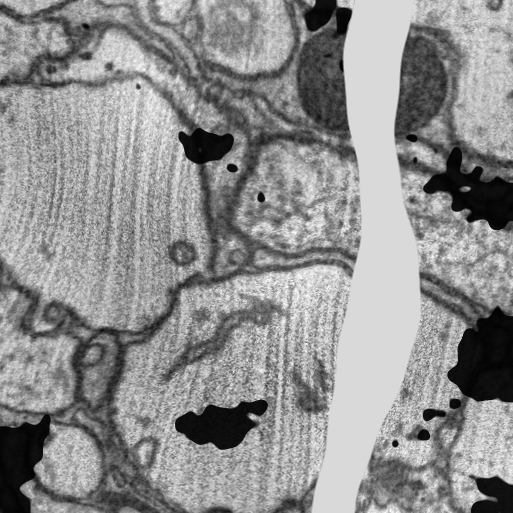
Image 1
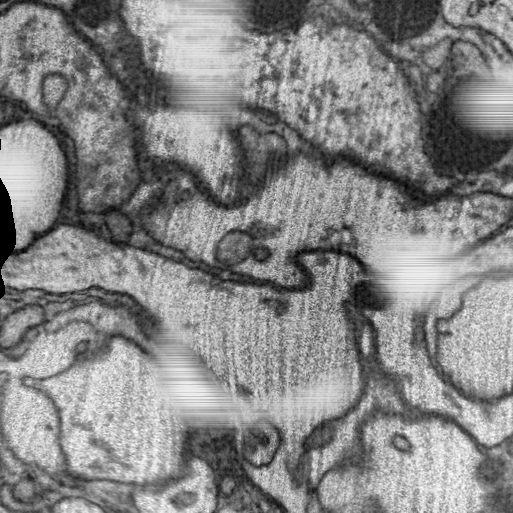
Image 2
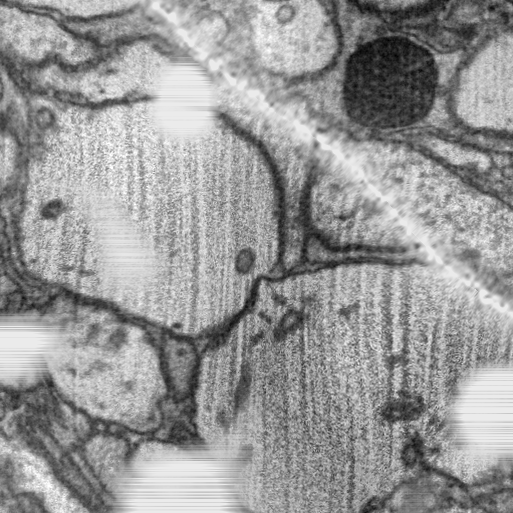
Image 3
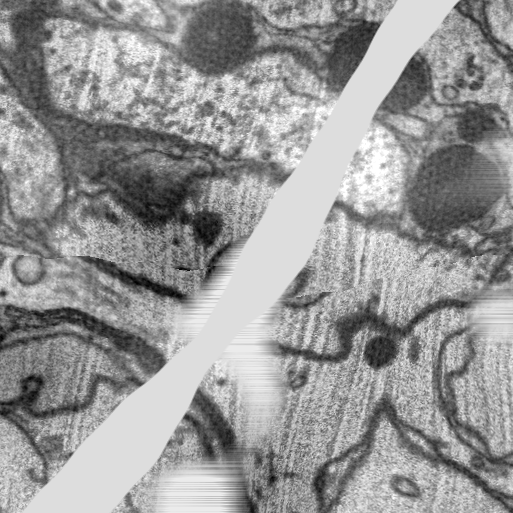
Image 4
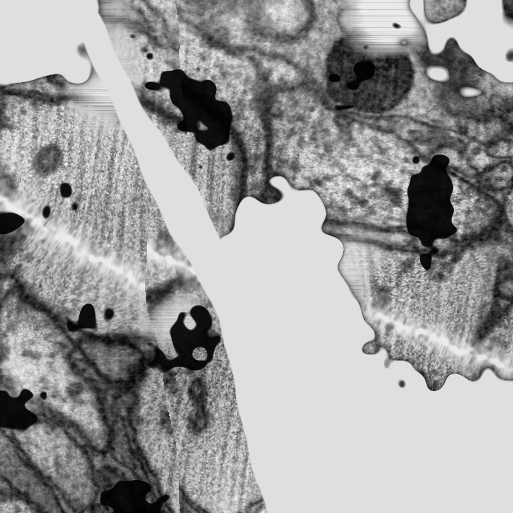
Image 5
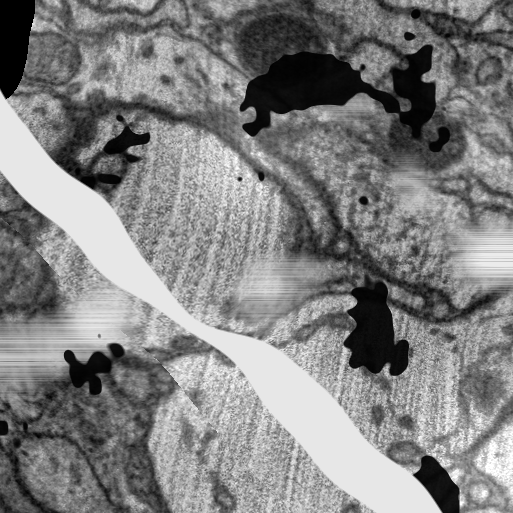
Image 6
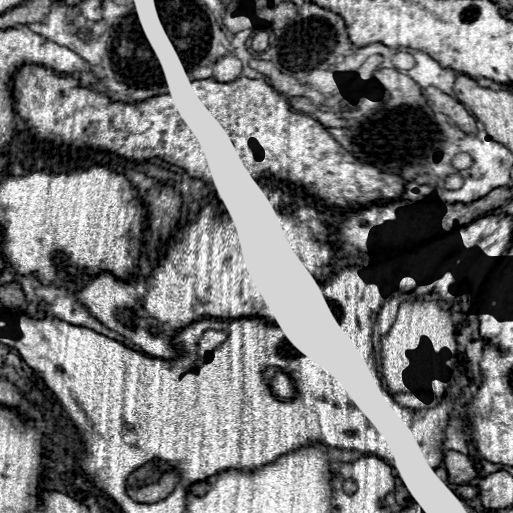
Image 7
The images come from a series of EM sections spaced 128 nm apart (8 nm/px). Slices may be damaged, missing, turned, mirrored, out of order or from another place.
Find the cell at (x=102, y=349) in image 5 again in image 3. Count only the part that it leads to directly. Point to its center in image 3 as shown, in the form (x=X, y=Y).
(x=182, y=363)

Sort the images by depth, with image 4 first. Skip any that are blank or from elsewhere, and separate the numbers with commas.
4, 2, 7, 6, 5, 3, 1

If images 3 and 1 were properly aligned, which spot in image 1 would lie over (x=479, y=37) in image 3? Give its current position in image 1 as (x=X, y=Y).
(x=492, y=48)

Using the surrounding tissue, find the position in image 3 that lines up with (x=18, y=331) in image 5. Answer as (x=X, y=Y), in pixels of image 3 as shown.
(x=75, y=318)

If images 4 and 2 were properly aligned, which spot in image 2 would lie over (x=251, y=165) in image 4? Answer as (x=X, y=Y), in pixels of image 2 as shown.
(x=305, y=134)

